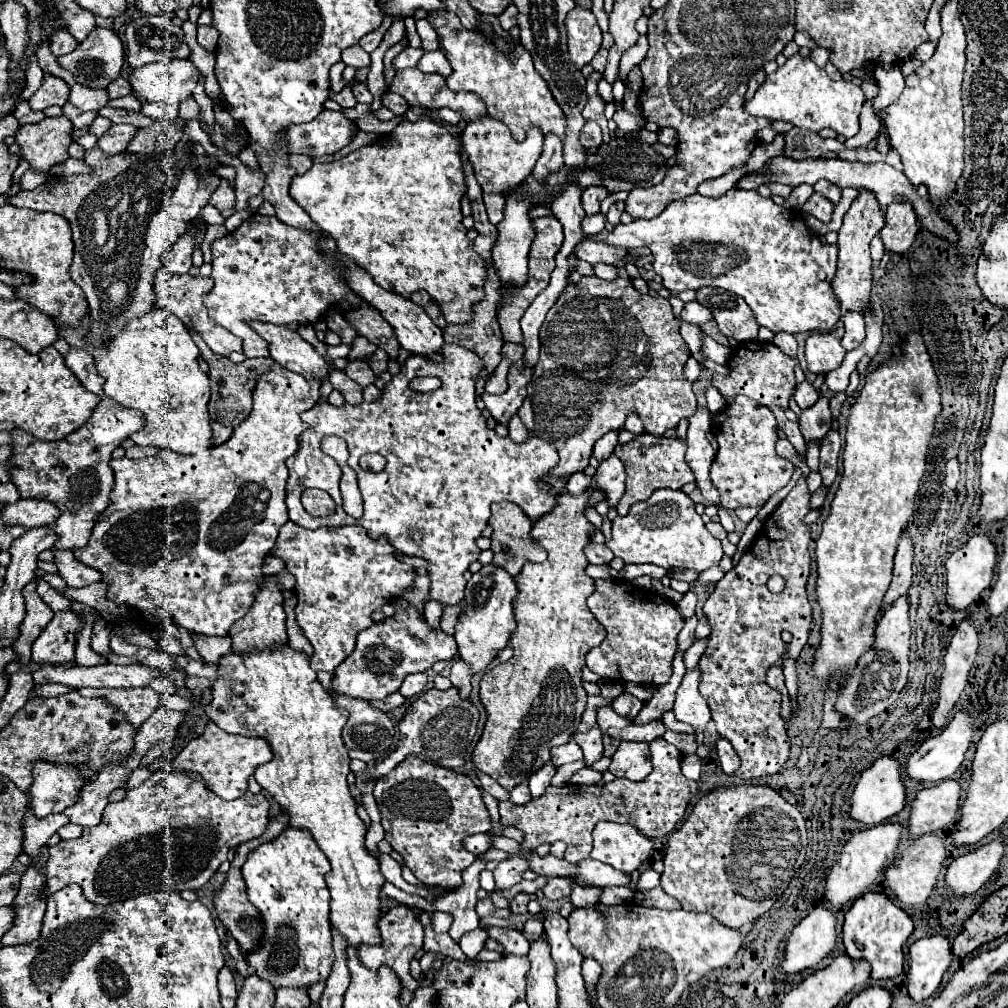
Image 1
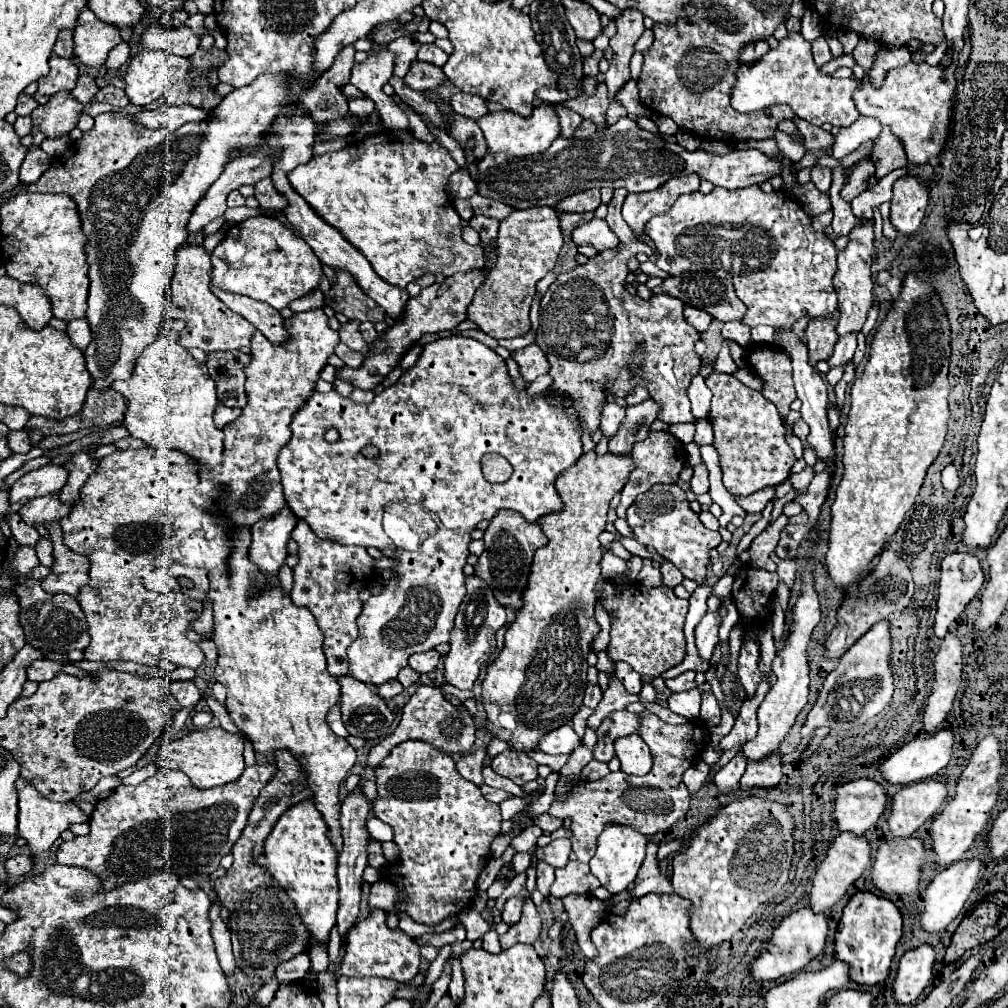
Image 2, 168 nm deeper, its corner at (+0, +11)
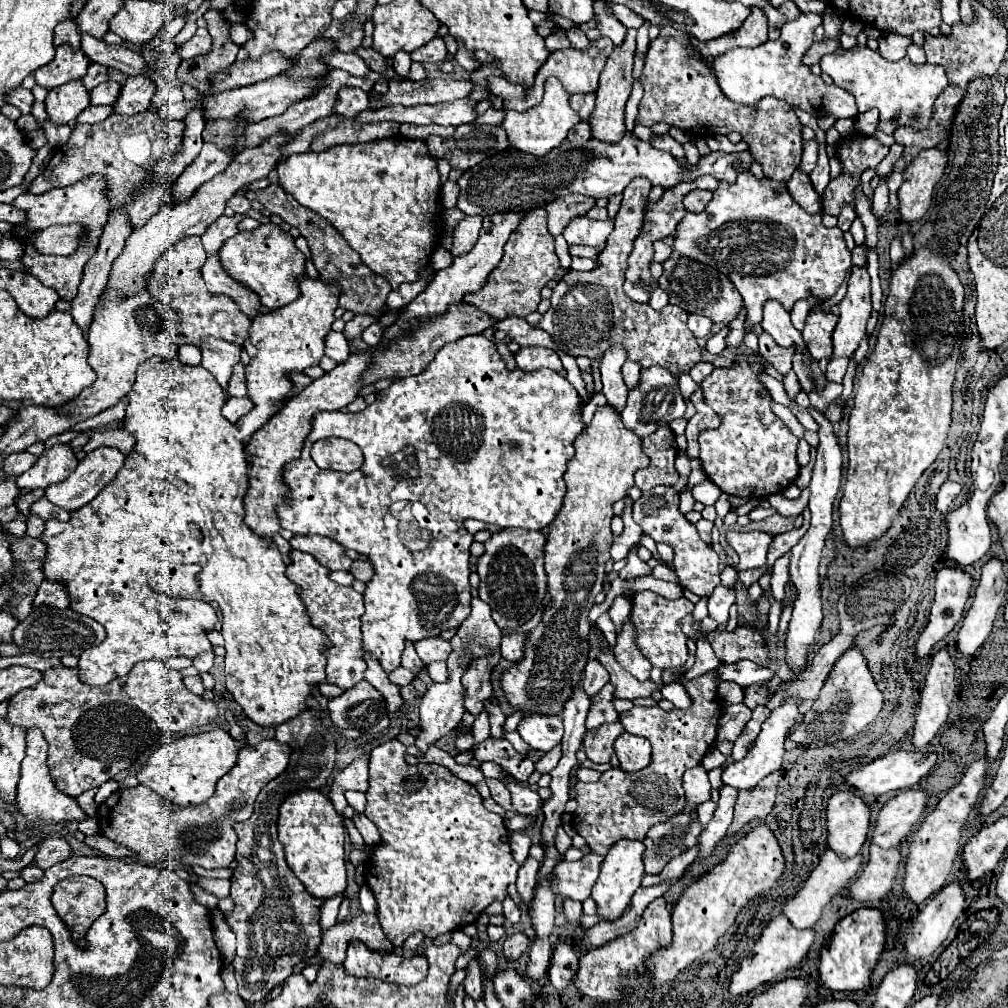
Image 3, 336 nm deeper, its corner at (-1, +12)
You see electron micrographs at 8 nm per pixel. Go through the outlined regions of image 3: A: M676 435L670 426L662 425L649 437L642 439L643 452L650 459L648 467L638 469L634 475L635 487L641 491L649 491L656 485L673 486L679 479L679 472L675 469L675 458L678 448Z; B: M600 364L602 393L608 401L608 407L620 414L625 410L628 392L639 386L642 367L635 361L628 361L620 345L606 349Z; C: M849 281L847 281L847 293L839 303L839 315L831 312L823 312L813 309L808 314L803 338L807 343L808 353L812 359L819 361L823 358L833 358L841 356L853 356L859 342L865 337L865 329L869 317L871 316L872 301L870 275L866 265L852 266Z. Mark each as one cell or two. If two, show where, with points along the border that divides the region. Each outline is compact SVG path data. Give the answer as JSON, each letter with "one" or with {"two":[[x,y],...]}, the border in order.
{"A":"one","B":{"two":[[626,359],[620,370],[622,381],[628,391]]},"C":{"two":[[838,316],[831,334],[833,356]]}}

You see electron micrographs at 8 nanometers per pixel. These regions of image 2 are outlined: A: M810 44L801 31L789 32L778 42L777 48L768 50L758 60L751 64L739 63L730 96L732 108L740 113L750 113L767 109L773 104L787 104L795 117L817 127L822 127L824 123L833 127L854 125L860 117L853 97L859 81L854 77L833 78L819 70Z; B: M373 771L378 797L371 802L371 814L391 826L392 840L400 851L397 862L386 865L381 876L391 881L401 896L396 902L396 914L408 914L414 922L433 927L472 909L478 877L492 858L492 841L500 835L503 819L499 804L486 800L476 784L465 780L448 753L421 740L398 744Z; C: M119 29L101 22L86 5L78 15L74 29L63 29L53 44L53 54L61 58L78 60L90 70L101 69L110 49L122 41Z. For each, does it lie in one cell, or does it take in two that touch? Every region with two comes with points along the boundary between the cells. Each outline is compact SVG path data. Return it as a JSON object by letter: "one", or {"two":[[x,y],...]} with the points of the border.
{"A":"one","B":"one","C":{"two":[[73,29],[72,54],[74,57]]}}

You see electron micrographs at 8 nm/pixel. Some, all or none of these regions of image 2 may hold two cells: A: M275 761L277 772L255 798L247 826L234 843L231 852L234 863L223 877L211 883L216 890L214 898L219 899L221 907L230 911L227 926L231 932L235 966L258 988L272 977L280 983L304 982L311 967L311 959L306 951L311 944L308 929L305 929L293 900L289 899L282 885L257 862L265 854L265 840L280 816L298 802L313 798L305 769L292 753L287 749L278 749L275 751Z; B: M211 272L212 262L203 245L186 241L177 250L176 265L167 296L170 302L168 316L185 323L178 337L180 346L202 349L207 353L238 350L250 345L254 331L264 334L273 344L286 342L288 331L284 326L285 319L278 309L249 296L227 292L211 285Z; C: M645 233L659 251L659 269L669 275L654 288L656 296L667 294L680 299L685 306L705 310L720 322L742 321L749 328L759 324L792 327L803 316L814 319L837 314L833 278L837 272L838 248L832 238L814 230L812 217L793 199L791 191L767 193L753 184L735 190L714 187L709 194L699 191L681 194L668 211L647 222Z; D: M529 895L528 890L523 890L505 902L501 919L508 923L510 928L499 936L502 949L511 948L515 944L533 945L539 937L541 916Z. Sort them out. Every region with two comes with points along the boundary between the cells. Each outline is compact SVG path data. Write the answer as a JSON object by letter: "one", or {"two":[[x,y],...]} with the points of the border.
{"A":{"two":[[305,951],[297,953],[282,962],[274,970],[274,976]]},"B":{"two":[[211,285],[209,289],[229,309],[246,319],[255,330]]},"C":{"two":[[669,275],[706,270],[727,279],[745,306],[746,311],[741,320]]},"D":{"two":[[529,896],[522,904],[519,919],[510,926]]}}

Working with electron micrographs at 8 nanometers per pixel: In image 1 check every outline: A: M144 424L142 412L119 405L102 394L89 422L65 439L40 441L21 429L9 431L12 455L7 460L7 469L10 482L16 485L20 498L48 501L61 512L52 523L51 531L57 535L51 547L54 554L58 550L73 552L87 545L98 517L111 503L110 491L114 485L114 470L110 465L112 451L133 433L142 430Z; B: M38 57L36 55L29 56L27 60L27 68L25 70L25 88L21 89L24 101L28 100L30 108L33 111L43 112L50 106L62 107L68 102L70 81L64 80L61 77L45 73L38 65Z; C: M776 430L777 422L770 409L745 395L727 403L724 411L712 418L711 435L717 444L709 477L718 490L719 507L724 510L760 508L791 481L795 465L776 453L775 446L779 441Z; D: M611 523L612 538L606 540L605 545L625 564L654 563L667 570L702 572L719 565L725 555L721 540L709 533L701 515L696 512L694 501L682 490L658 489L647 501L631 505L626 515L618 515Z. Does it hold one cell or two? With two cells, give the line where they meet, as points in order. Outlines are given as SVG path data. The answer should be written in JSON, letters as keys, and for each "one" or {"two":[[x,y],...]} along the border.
{"A":"one","B":{"two":[[44,74],[39,87],[28,100]]},"C":"one","D":"one"}

